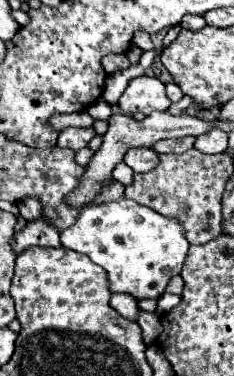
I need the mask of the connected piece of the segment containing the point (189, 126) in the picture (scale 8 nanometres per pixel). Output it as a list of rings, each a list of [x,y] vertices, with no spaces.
[[[112,112],[112,116],[108,118],[108,132],[102,136],[102,146],[96,150],[96,154],[92,156],[92,160],[86,164],[84,174],[78,180],[78,186],[66,194],[66,202],[68,206],[88,206],[96,194],[100,194],[100,190],[112,182],[112,170],[116,168],[116,164],[122,162],[126,150],[130,148],[150,148],[154,142],[162,140],[162,138],[182,138],[182,136],[200,136],[204,132],[210,130],[210,124],[204,120],[198,120],[194,116],[188,114],[180,114],[180,116],[172,116],[168,112],[152,112],[150,116],[146,116],[144,120],[134,120],[132,116],[126,116],[122,112]]]

